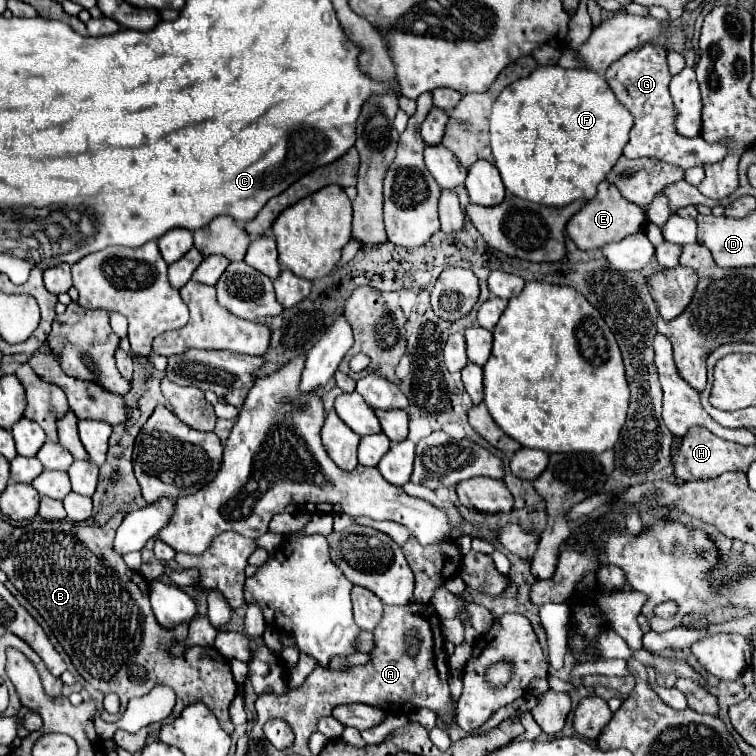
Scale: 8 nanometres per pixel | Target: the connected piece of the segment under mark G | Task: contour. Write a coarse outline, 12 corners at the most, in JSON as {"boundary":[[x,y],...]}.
{"boundary":[[645,44],[605,80],[633,114],[627,158],[719,162],[725,144],[675,132],[667,50]]}

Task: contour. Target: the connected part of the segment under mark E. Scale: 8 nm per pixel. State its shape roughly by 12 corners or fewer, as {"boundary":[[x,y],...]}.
{"boundary":[[601,182],[567,222],[579,250],[643,230],[643,208]]}

